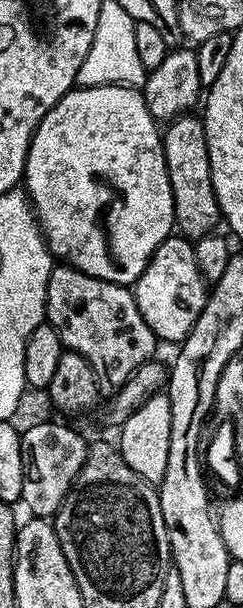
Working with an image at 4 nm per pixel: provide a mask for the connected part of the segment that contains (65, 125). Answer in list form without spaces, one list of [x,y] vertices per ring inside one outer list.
[[[84,85],[69,89],[58,100],[56,107],[40,119],[36,131],[32,135],[32,143],[28,147],[26,156],[26,172],[24,174],[24,188],[30,198],[30,204],[37,216],[38,226],[42,229],[42,235],[46,238],[46,246],[51,254],[59,262],[71,265],[81,273],[92,275],[96,279],[104,279],[108,283],[116,283],[127,287],[133,286],[140,279],[144,267],[152,259],[156,247],[164,243],[175,232],[174,224],[174,200],[172,199],[172,183],[168,175],[168,167],[164,159],[164,147],[162,146],[162,133],[159,122],[148,111],[148,103],[142,98],[137,88],[128,85]]]

